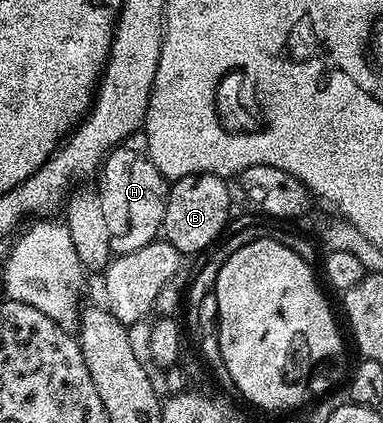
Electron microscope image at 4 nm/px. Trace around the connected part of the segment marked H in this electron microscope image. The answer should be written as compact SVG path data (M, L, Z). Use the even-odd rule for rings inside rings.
M145 131L133 132L108 153L100 169L101 176L102 181L96 188L102 198L108 234L112 234L112 253L140 250L140 246L148 246L153 240L159 239L164 222L168 181L160 174L160 170L156 170L148 154Z

